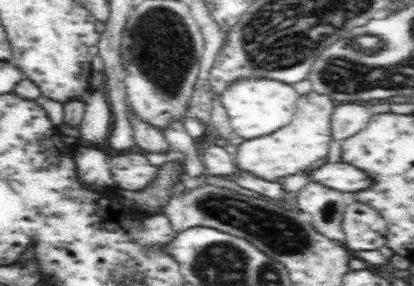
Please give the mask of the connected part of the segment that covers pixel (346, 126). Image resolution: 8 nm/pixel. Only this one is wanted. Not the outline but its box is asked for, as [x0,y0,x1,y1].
[331,103,372,140]

